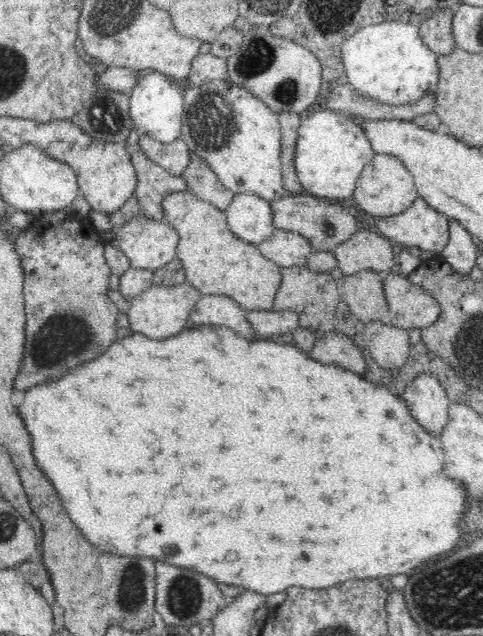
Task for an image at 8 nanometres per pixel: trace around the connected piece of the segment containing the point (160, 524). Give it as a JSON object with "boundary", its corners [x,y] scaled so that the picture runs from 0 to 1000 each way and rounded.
{"boundary":[[[391,511],[375,519],[371,525],[346,530],[342,535],[313,535],[313,531],[292,524],[277,524],[257,533],[242,533],[242,538],[217,557],[209,557],[205,563],[180,569],[176,575],[164,575],[151,591],[143,585],[118,601],[60,610],[52,618],[48,632],[37,635],[35,646],[39,646],[48,665],[56,670],[56,678],[64,679],[68,704],[72,704],[68,711],[72,711],[72,723],[77,723],[81,736],[93,742],[93,750],[110,758],[110,766],[114,766],[114,772],[122,775],[126,788],[135,792],[151,824],[180,843],[180,849],[188,855],[197,855],[201,862],[213,862],[222,868],[238,868],[238,871],[255,871],[255,874],[313,874],[313,877],[337,881],[346,887],[395,893],[395,896],[408,896],[408,899],[431,906],[451,918],[464,915],[466,918],[482,918],[482,921],[499,921],[507,928],[524,928],[524,931],[534,931],[536,934],[557,936],[594,928],[598,921],[623,921],[623,925],[631,921],[631,925],[660,926],[687,923],[720,912],[758,909],[781,912],[787,906],[805,907],[822,906],[822,903],[847,906],[855,896],[867,893],[867,887],[880,887],[880,884],[892,884],[901,877],[925,874],[930,868],[950,862],[946,852],[959,849],[959,840],[963,840],[950,824],[954,824],[954,811],[967,805],[967,772],[959,766],[959,756],[946,752],[934,755],[934,752],[925,752],[917,745],[917,733],[921,733],[923,723],[911,684],[892,684],[888,678],[880,678],[880,673],[855,659],[839,627],[830,619],[820,621],[810,616],[805,607],[774,602],[760,588],[745,590],[702,574],[673,572],[648,566],[625,549],[617,549],[611,541],[578,541],[532,531],[516,535],[495,528],[482,517],[453,511],[416,511],[412,514]]]}

